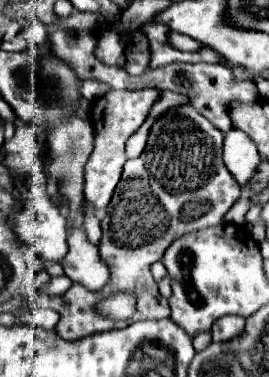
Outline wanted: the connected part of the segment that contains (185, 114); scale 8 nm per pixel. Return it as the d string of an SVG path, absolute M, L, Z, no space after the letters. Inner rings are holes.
M192 106L174 108L168 114L164 114L150 130L148 144L144 152L136 160L128 160L124 164L122 178L114 190L114 196L108 204L108 216L102 220L102 244L100 244L100 256L112 270L112 282L104 286L104 290L92 292L88 288L82 288L80 284L72 284L72 288L56 296L52 300L52 308L60 314L60 322L56 324L56 332L64 340L76 340L84 338L96 332L106 332L114 328L124 328L138 320L160 320L170 318L170 306L168 300L162 300L158 286L150 274L150 266L158 260L162 260L166 248L176 240L190 232L210 228L222 222L224 214L230 210L230 206L240 198L242 188L236 184L232 174L222 162L222 132L216 130L204 116L196 114ZM118 292L130 292L136 298L136 312L128 320L110 320L106 316L100 316L94 312L94 306L102 302L104 298L118 294Z

